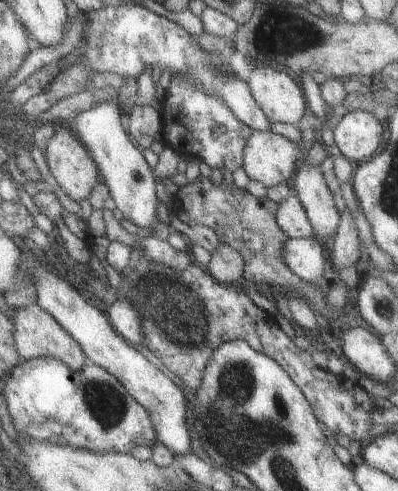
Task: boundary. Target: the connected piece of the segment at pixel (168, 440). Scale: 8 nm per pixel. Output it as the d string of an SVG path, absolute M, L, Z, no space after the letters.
M20 254L20 268L26 271L34 283L36 289L37 303L47 310L47 313L78 343L85 356L86 365L100 367L106 373L110 373L124 391L142 407L152 423L154 431L154 443L164 445L175 458L176 455L190 453L190 440L184 413L186 410L183 391L175 381L160 371L155 365L148 362L138 351L130 346L122 337L114 333L106 317L96 310L92 305L84 301L81 292L68 285L58 275L50 273L47 266L40 265L34 257L26 257Z

